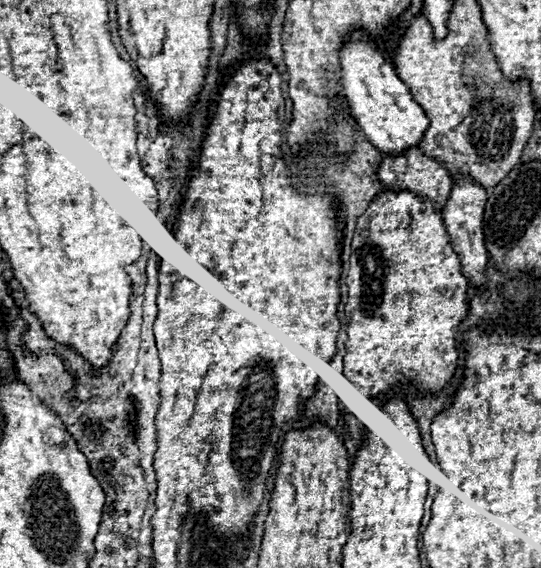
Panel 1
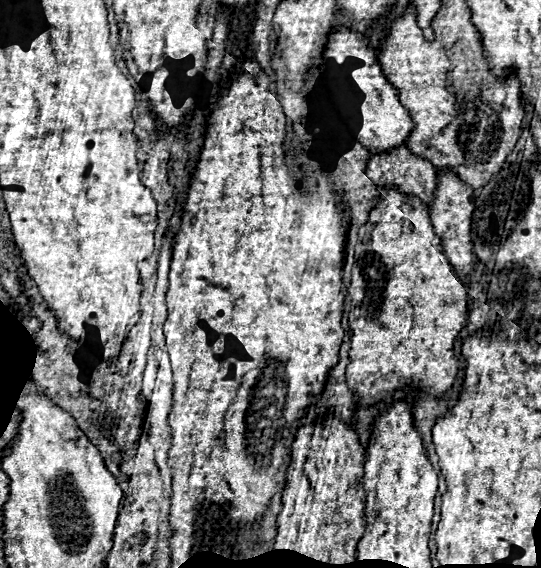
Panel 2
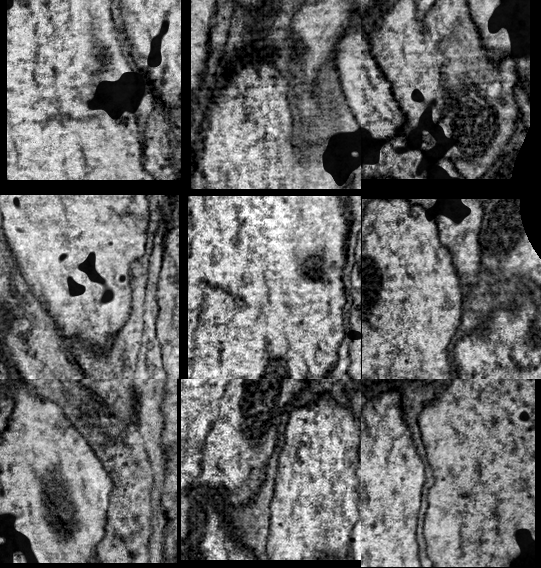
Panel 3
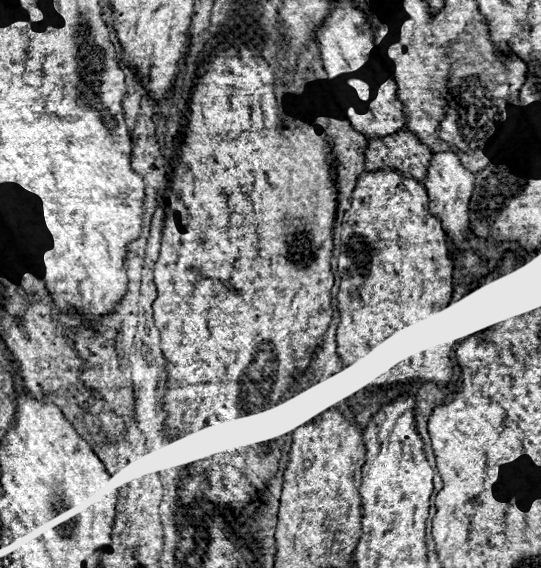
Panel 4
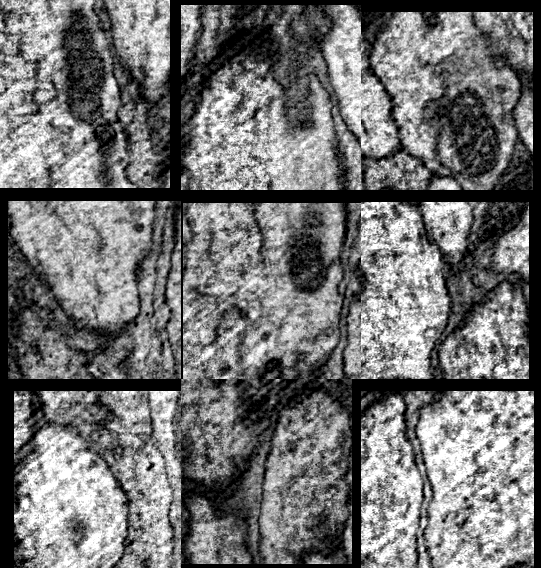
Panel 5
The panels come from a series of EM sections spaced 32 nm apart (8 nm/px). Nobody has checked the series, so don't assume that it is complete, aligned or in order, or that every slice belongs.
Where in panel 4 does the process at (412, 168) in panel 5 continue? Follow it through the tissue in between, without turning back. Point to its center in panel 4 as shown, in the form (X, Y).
(401, 150)

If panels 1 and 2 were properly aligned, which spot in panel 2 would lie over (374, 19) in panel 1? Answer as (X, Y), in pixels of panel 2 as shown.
(361, 22)

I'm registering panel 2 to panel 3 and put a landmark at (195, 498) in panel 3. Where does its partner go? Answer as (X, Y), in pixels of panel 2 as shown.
(200, 512)

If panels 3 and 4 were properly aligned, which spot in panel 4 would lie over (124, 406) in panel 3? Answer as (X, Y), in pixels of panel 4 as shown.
(124, 403)

